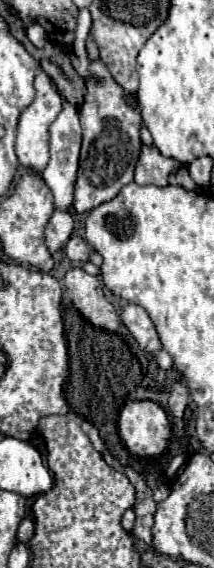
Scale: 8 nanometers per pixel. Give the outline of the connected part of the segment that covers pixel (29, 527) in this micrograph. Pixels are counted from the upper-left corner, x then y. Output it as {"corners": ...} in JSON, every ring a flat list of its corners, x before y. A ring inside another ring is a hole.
{"corners":[[24,519,20,523,20,529,18,529,18,541,28,543,32,539,32,535,34,535,34,523,30,519]]}

